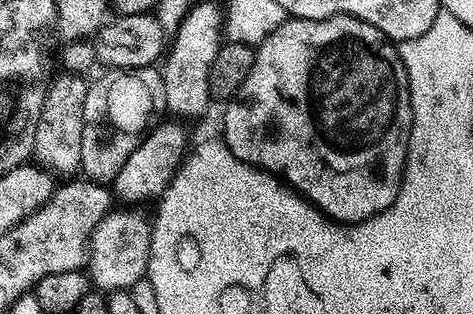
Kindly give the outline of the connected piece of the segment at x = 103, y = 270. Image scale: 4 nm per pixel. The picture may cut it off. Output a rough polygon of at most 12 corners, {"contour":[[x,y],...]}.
{"contour":[[109,211],[90,245],[90,280],[109,293],[148,274],[153,221]]}

